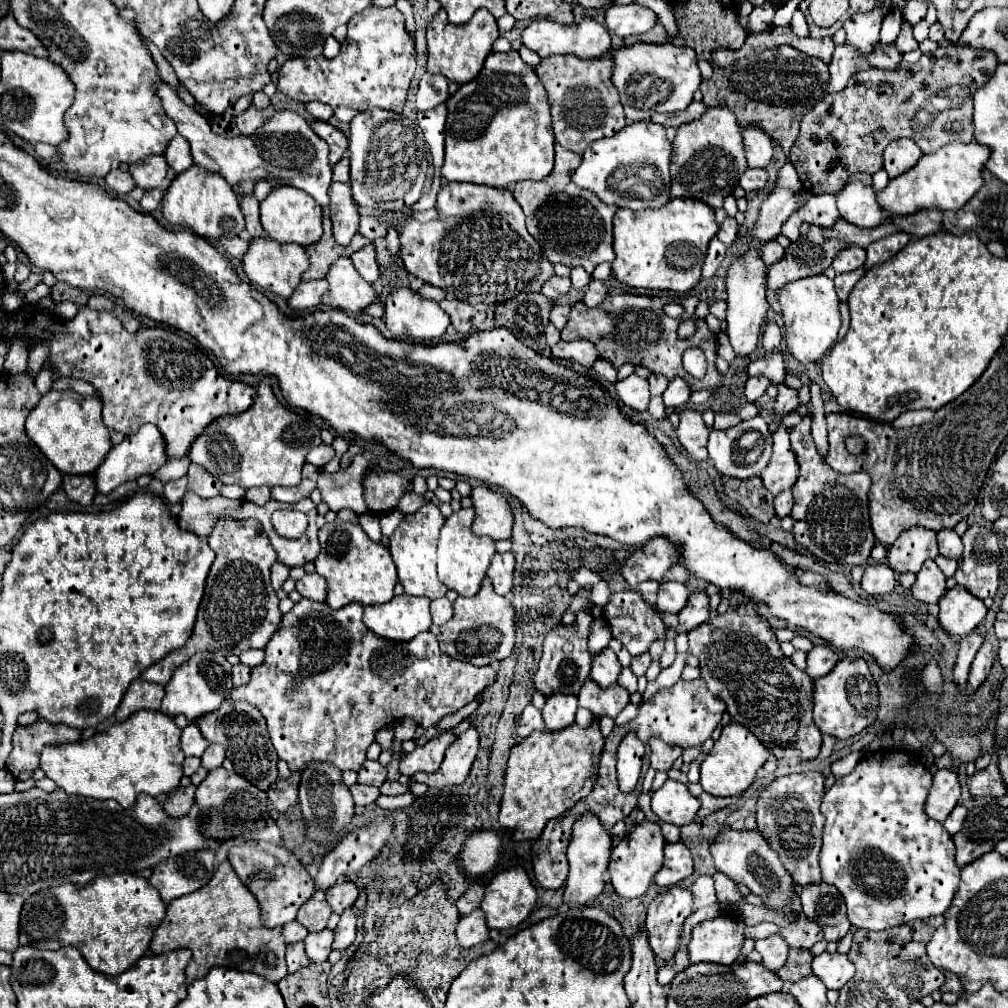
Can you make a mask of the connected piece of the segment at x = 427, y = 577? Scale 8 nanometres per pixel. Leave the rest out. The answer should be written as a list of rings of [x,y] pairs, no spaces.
[[[429,502],[419,512],[407,514],[405,520],[391,534],[389,550],[391,550],[393,562],[397,566],[399,582],[403,584],[405,594],[427,596],[431,600],[445,596],[447,586],[443,582],[439,582],[439,576],[437,576],[437,538],[439,538],[439,530],[441,530],[443,522],[445,522],[445,516],[439,512],[437,504]]]

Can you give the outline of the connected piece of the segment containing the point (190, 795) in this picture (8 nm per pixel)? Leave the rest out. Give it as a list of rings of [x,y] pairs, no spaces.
[[[187,786],[187,788],[175,788],[171,792],[165,794],[165,812],[173,818],[181,818],[185,816],[195,804],[195,786]]]

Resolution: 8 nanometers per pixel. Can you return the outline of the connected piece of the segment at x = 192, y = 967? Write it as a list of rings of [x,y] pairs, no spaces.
[[[223,860],[207,886],[183,898],[175,898],[167,906],[163,924],[155,930],[151,940],[151,952],[165,954],[177,948],[189,948],[193,958],[185,968],[187,980],[203,978],[213,966],[223,966],[239,972],[259,974],[269,982],[279,982],[287,974],[287,944],[281,928],[265,928],[259,916],[261,910],[255,896],[247,890],[247,886],[243,886],[229,860]]]

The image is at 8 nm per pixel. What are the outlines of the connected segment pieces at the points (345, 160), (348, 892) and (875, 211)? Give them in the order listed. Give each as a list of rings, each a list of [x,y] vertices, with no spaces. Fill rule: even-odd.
[[[349,152],[333,166],[333,182],[349,182]]]
[[[345,880],[345,882],[337,882],[335,886],[331,886],[325,894],[327,894],[327,902],[329,902],[331,910],[335,914],[341,914],[345,908],[355,904],[355,900],[359,896],[359,890],[353,882]]]
[[[851,180],[837,192],[837,208],[843,220],[861,228],[879,226],[885,216],[875,200],[873,186],[861,180]]]

